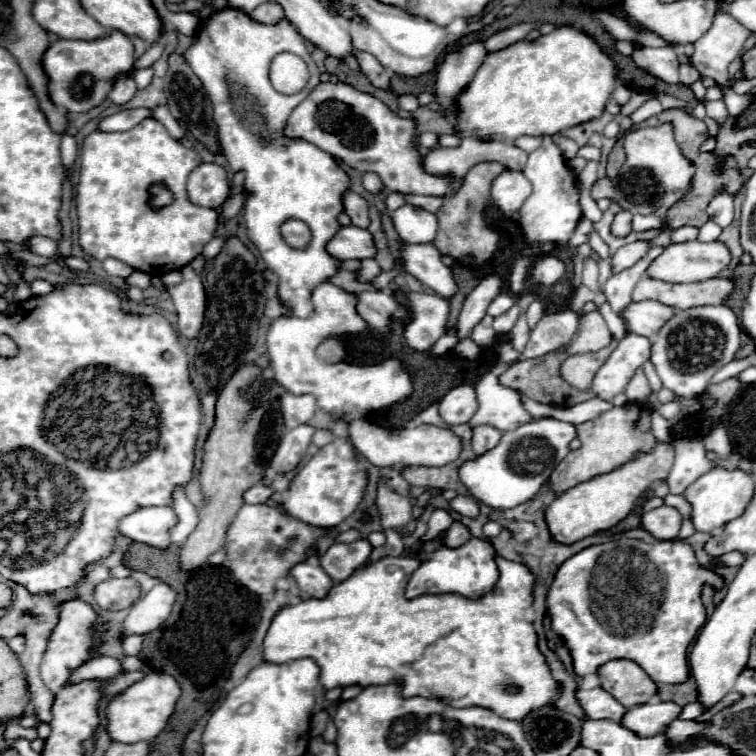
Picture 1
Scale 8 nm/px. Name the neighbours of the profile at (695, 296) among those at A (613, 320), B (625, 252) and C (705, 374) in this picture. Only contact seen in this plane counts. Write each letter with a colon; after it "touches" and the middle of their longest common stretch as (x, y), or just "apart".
A: apart
B: apart
C: touches (700, 305)

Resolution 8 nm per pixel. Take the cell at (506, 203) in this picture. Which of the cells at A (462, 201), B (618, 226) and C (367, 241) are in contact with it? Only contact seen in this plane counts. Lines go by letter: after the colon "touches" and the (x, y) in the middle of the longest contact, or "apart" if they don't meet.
A: touches (492, 182)
B: apart
C: apart

